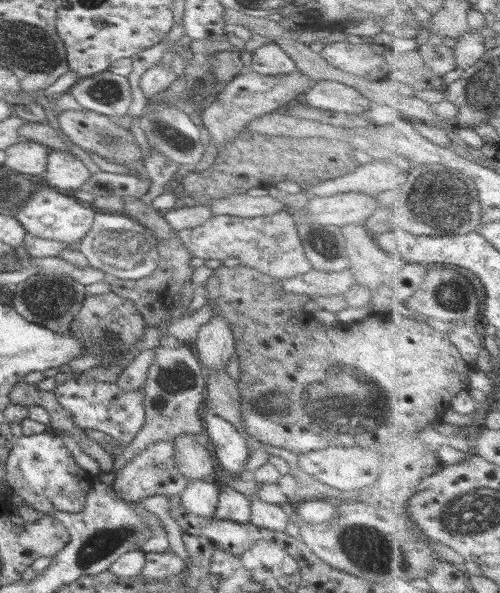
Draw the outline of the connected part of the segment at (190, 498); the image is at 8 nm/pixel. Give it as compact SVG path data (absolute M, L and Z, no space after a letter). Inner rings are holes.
M214 479L188 482L178 494L180 504L193 515L212 517L218 502L218 489Z

